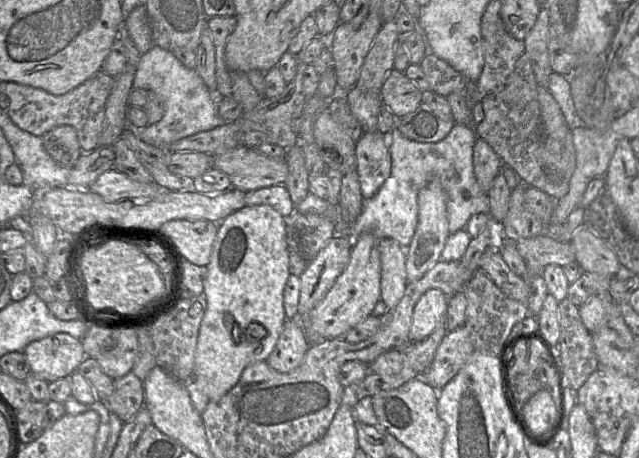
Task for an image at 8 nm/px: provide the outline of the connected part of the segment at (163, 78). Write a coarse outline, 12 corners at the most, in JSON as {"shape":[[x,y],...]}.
{"shape":[[173,52],[142,54],[133,88],[154,91],[163,118],[138,132],[172,143],[225,124],[218,94]]}

